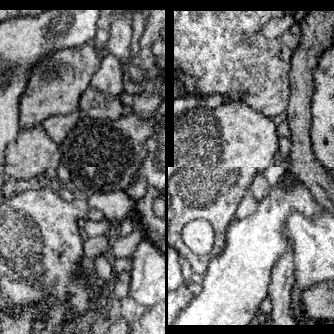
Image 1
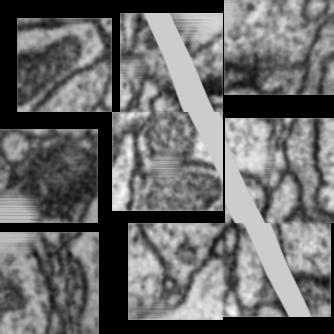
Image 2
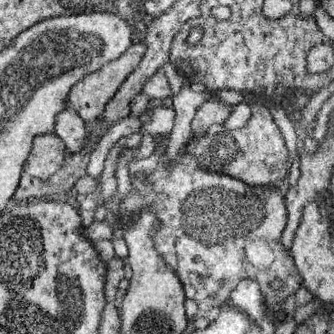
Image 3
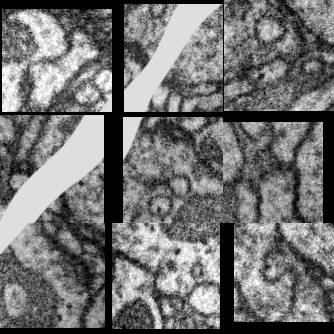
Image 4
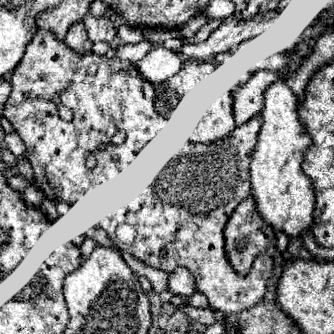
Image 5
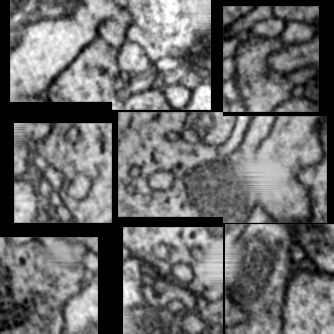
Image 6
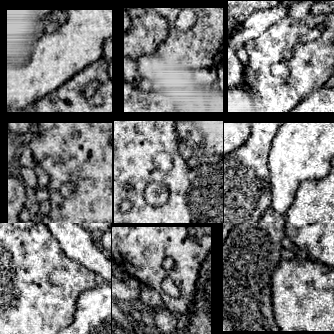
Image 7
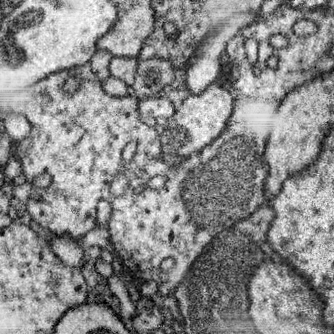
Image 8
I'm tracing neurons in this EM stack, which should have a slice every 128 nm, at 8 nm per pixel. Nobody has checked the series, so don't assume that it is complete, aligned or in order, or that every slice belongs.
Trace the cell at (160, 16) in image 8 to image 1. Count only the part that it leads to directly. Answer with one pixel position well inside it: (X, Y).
(208, 54)

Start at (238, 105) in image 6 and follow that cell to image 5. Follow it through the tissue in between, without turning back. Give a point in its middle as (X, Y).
(248, 103)

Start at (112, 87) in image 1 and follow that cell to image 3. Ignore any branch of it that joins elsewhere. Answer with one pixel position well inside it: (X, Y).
(157, 87)

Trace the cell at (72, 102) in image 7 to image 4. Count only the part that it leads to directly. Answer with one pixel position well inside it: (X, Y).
(188, 227)

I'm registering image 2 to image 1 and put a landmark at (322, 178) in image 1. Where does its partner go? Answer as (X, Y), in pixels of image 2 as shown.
(321, 214)

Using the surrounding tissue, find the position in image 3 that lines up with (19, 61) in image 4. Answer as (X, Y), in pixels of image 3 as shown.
(83, 59)

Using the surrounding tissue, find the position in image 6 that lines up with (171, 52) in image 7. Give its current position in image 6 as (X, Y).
(147, 42)

